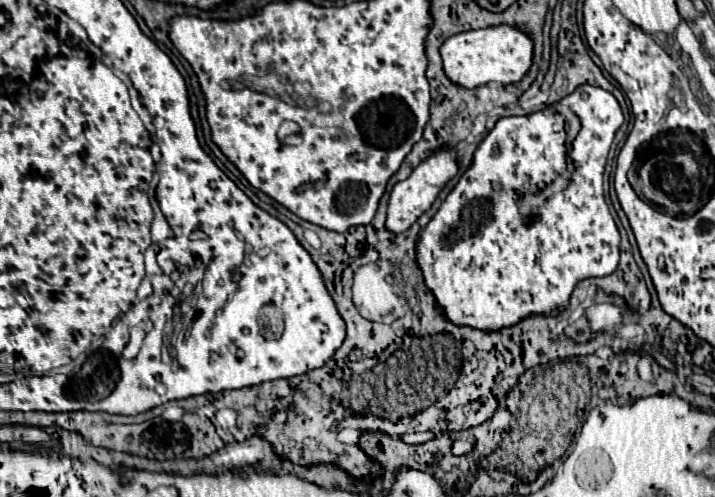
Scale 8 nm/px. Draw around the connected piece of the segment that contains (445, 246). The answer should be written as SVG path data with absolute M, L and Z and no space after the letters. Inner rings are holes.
M591 84L575 88L575 92L563 100L567 100L567 106L573 112L583 112L583 126L575 138L571 154L577 166L577 174L571 178L567 188L551 194L543 206L529 208L529 214L523 212L523 206L519 204L523 196L521 192L543 192L551 186L557 172L567 168L565 130L563 124L557 126L555 116L547 112L507 116L501 118L495 128L481 140L473 154L473 164L459 176L455 188L447 194L437 214L419 232L415 252L425 286L431 290L441 314L457 326L497 332L501 328L519 324L531 314L557 316L569 308L569 296L581 280L609 276L617 270L621 236L603 196L603 172L613 136L623 124L623 112L611 92ZM497 144L503 146L499 156L491 152Z

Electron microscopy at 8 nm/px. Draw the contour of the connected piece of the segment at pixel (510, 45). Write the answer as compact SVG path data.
M491 26L483 30L467 30L447 38L441 48L443 72L445 76L463 88L477 88L487 82L501 82L513 84L519 82L527 70L531 68L533 60L533 40L517 28L511 26Z

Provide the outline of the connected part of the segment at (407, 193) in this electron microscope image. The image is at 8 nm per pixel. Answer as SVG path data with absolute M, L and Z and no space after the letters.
M441 148L439 152L435 152L431 158L427 158L425 162L421 162L407 180L397 182L389 194L389 202L387 202L387 220L385 220L385 228L393 234L401 234L405 232L423 212L429 210L429 206L435 202L439 190L457 174L457 162L455 162L455 152L449 148Z

